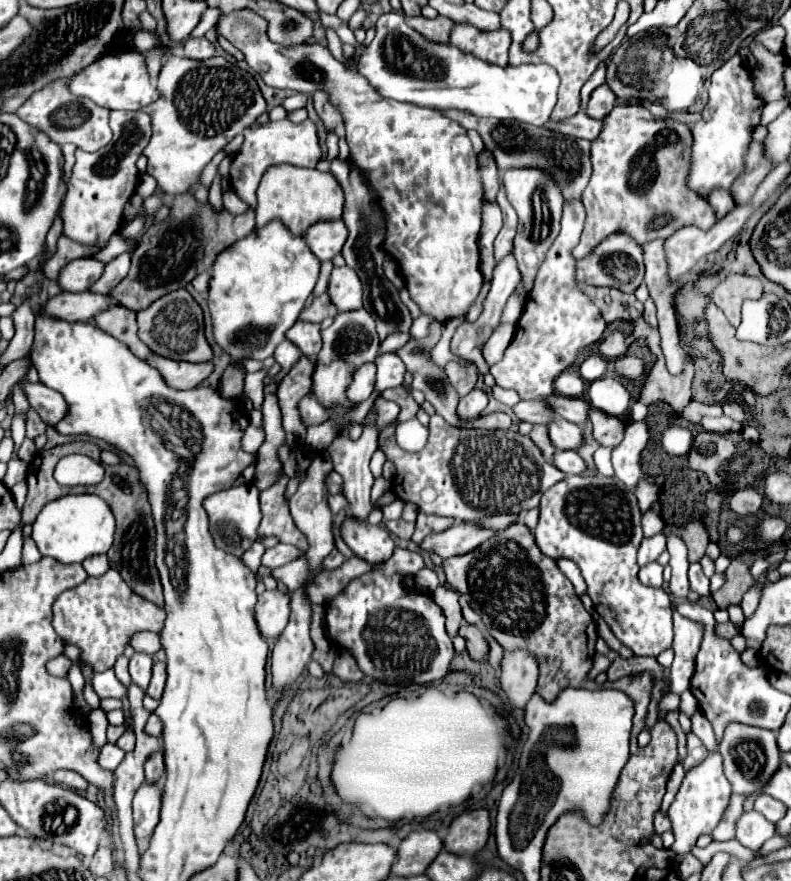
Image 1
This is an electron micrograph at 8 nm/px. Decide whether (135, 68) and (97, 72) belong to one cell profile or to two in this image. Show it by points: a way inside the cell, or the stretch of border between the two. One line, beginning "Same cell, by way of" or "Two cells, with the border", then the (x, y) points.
Same cell, by way of (116, 67)

